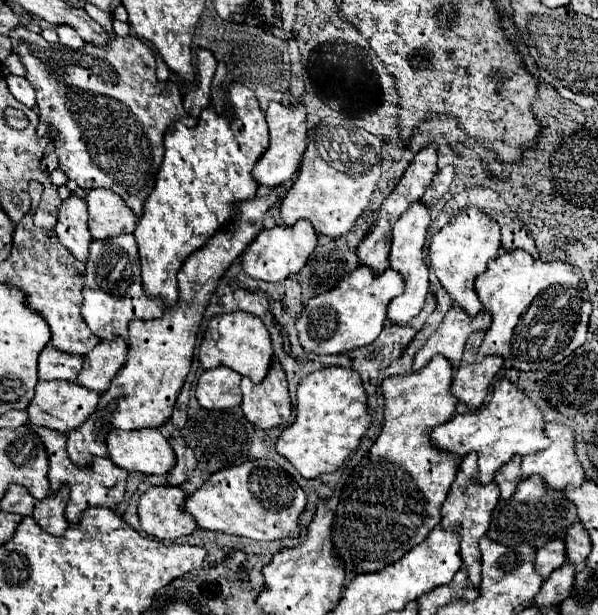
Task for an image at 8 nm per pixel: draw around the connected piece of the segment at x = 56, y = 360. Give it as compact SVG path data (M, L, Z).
M47 346L39 356L39 380L69 380L75 382L77 374L83 366L81 356L61 356L61 352L53 352Z

